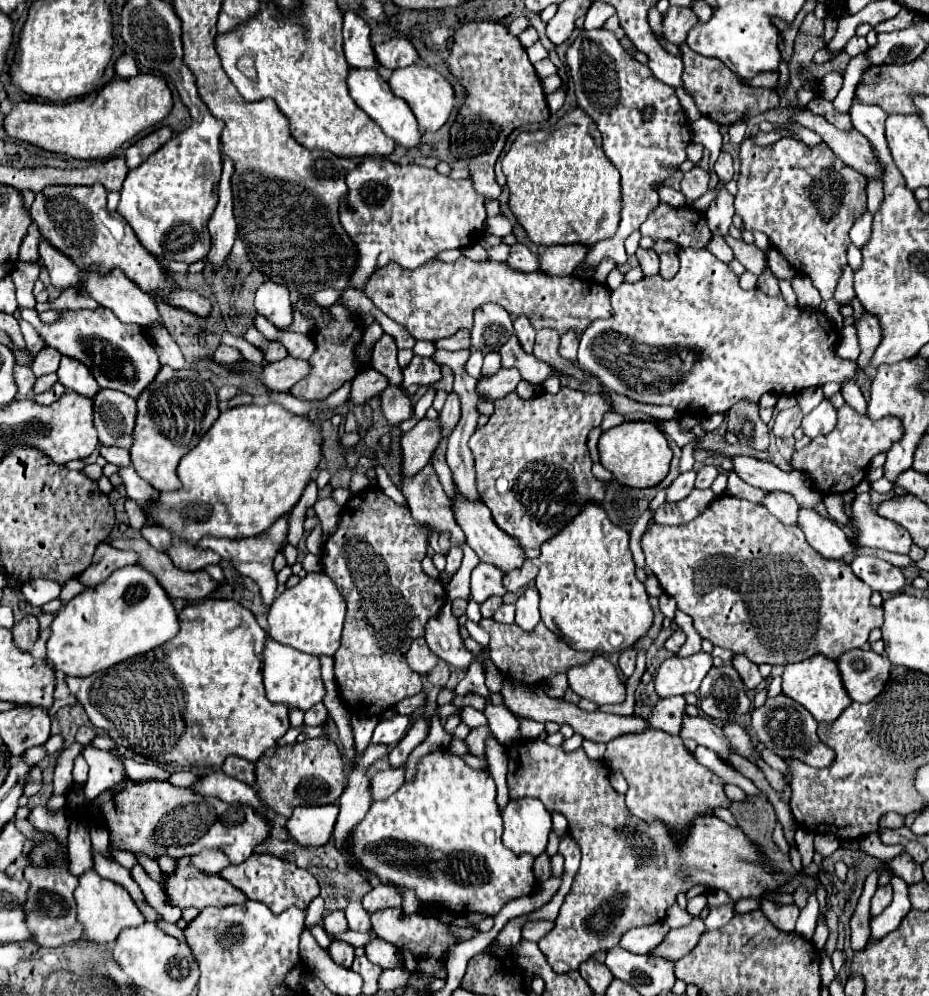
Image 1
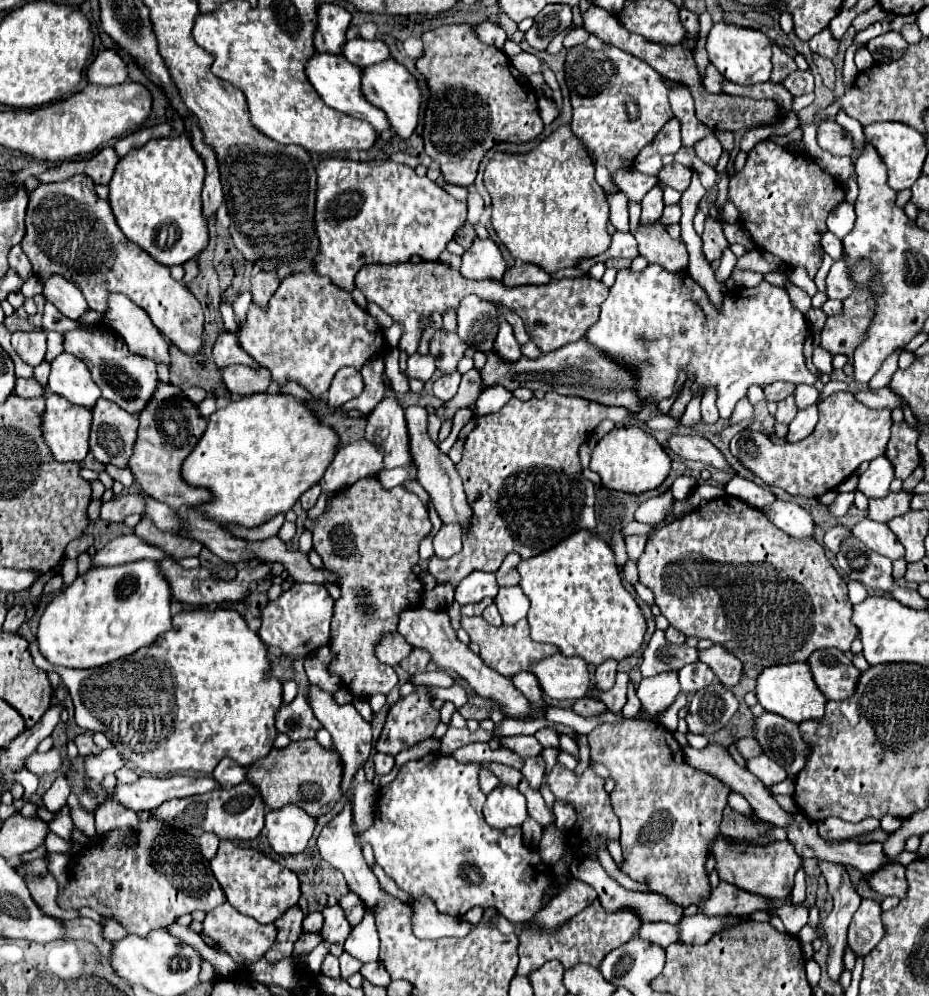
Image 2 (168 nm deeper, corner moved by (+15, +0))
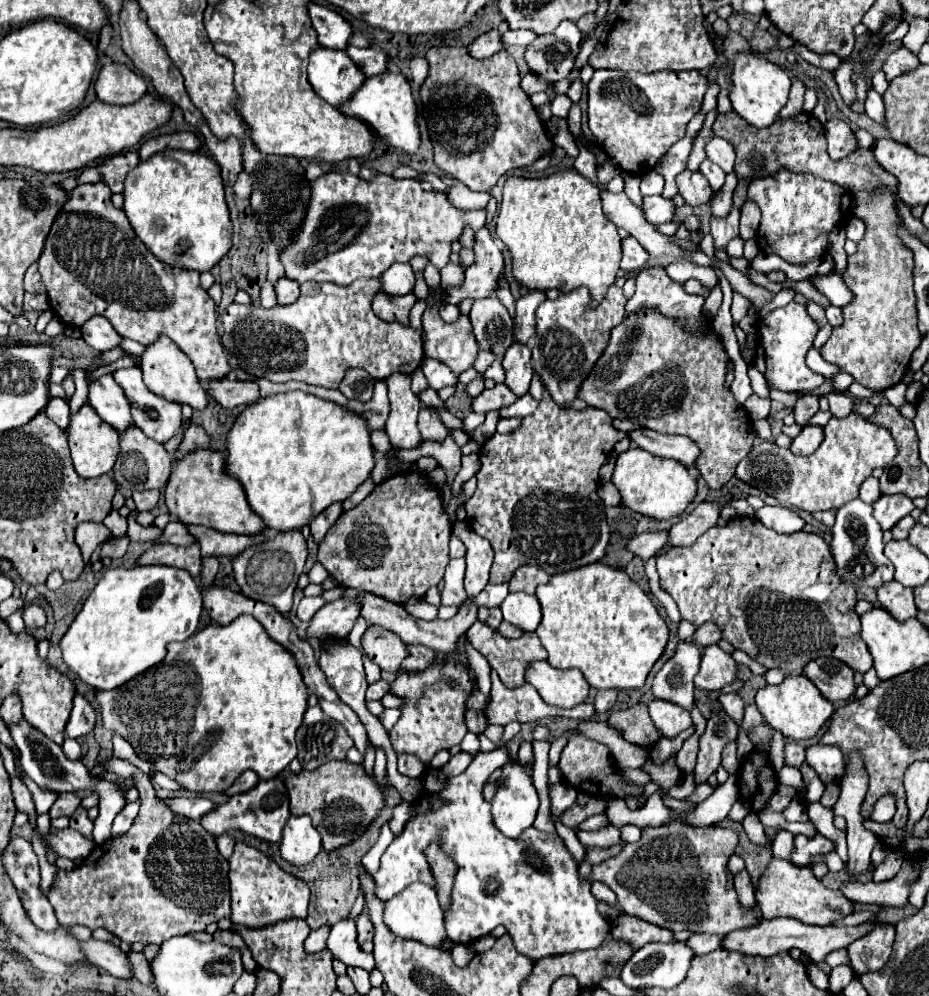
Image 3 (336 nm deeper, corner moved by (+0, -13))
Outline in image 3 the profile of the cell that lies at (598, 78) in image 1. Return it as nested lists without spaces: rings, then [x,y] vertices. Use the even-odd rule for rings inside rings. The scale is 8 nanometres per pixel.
[[[598,70],[594,78],[588,82],[588,124],[598,142],[598,146],[616,160],[616,164],[630,174],[646,174],[650,172],[660,158],[668,152],[672,144],[686,136],[686,126],[692,116],[700,110],[702,98],[708,90],[710,82],[698,70],[674,72],[674,70],[660,70],[660,72],[620,72],[620,70]]]

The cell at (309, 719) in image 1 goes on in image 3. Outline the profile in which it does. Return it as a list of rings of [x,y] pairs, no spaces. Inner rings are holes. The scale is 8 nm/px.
[[[312,706],[306,710],[304,722],[296,734],[296,742],[298,742],[298,760],[302,762],[304,770],[314,770],[330,760],[344,760],[346,752],[354,746],[348,732],[344,732],[344,728],[336,724],[336,720],[332,720],[330,716],[324,716],[320,706]]]

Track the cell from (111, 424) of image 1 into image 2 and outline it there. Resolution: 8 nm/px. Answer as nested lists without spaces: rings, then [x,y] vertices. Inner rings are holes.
[[[103,397],[93,405],[91,413],[91,453],[99,463],[127,467],[137,439],[137,419]]]

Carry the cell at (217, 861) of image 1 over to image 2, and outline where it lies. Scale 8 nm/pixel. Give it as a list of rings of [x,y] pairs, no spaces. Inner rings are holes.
[[[207,833],[207,835],[201,835],[201,837],[199,837],[199,849],[201,849],[201,855],[203,855],[205,859],[213,859],[213,857],[215,857],[217,845],[219,845],[219,839],[217,839],[217,835],[213,835],[213,833]]]

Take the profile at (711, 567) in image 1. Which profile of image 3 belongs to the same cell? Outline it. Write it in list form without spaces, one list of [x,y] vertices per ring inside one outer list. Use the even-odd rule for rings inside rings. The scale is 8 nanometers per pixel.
[[[736,516],[724,526],[712,526],[692,546],[670,548],[658,558],[662,588],[674,598],[684,620],[702,626],[712,620],[720,626],[724,640],[744,650],[768,670],[782,668],[786,674],[802,674],[802,666],[818,656],[842,660],[852,670],[866,674],[872,656],[860,640],[860,618],[854,612],[856,592],[852,584],[836,576],[828,544],[818,534],[778,534],[760,524],[754,516]]]

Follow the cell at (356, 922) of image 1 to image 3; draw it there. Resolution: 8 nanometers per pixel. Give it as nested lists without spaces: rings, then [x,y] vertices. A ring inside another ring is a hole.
[[[340,920],[332,924],[330,936],[326,940],[326,948],[332,952],[332,956],[346,966],[360,966],[368,972],[374,970],[374,956],[364,954],[356,942],[356,924],[354,920]]]

